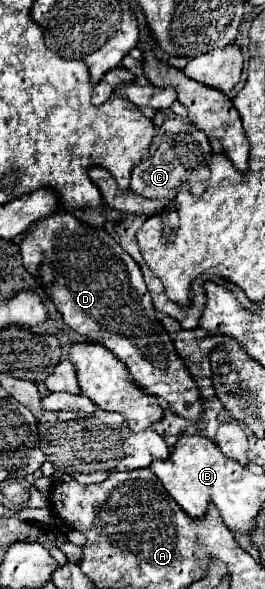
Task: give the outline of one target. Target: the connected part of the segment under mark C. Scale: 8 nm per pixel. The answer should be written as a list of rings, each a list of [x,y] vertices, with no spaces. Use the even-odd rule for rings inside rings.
[[[166,119],[162,127],[158,127],[158,133],[154,137],[150,157],[136,165],[132,171],[132,185],[130,189],[146,199],[168,199],[172,201],[178,191],[188,185],[192,195],[200,197],[206,189],[206,183],[210,179],[210,157],[212,157],[212,147],[208,137],[198,131],[190,121],[182,119]],[[184,149],[188,149],[188,157],[184,157]]]

